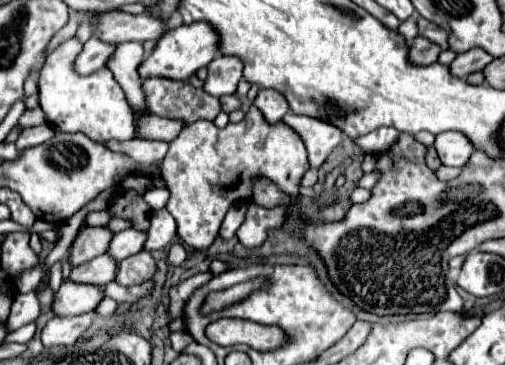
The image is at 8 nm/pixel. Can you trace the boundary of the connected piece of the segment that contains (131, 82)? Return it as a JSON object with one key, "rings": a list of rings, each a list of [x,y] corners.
{"rings":[[[124,42],[116,46],[116,52],[108,60],[108,68],[112,70],[116,82],[124,90],[124,96],[128,100],[128,106],[134,114],[134,120],[138,122],[142,116],[152,114],[146,104],[146,94],[142,90],[144,78],[138,74],[138,68],[144,60],[142,44],[138,42]]]}

